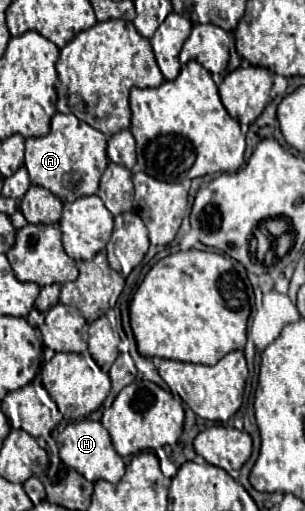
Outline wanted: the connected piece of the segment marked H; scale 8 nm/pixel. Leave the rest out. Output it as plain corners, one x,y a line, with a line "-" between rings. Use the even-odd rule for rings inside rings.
79,420
79,422
67,424
67,428
59,434
57,444
59,444
61,460
63,460
69,468
73,468
73,470
77,470
79,474
83,474
89,482
97,482
97,480
119,482
121,476
125,474
125,462
123,462
123,458
113,450
111,438
109,438
107,430
101,426
100,421

